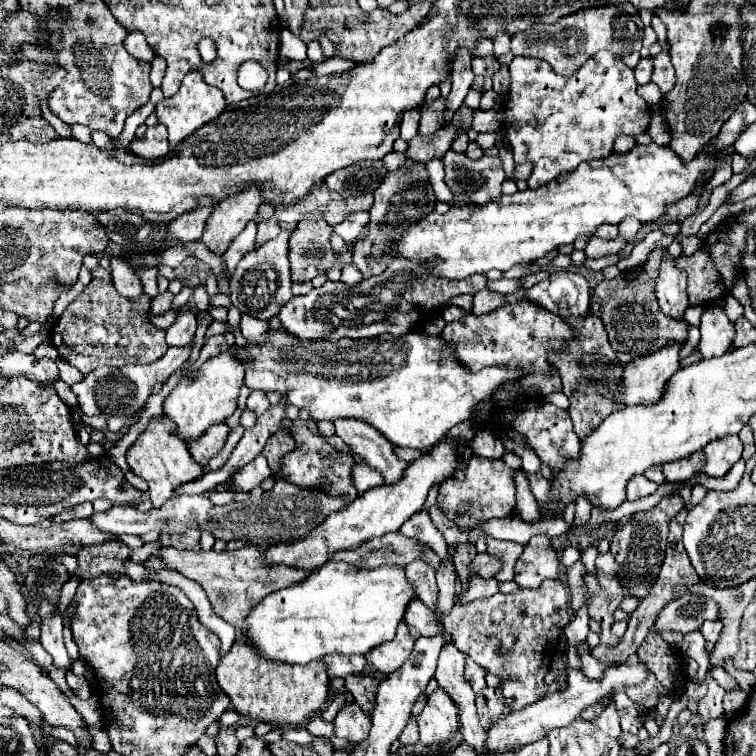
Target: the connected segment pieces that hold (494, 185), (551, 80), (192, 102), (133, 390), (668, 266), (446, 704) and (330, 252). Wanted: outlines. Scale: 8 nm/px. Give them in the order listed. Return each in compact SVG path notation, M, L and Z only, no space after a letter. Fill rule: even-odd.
M448 151L444 157L446 185L466 205L486 205L502 195L506 173L498 157L470 159L466 153Z
M610 51L596 53L572 77L554 73L548 61L514 57L510 77L504 131L514 161L532 163L532 175L526 181L530 189L574 171L584 161L610 155L618 135L638 135L650 125L650 107L636 95L634 71Z
M192 69L182 79L182 85L180 85L178 93L172 95L172 97L164 97L156 105L156 115L158 115L158 121L162 125L166 125L166 129L168 129L168 141L170 141L170 147L174 149L186 135L194 133L200 125L204 125L204 123L212 121L214 117L218 117L224 111L224 105L226 105L226 99L220 93L220 89L208 85L204 81L202 73L198 69Z
M190 343L188 347L184 347L184 349L170 347L170 349L164 353L164 357L160 357L158 361L154 361L154 363L150 363L150 365L124 365L122 369L118 369L118 367L106 367L106 365L104 365L104 367L94 369L94 371L88 373L80 383L74 383L74 385L72 385L72 391L74 391L74 393L78 395L78 399L80 399L80 409L82 409L82 413L88 415L88 417L100 417L100 419L134 415L140 407L144 407L146 399L152 395L152 387L154 387L156 383L164 383L182 363L188 361L188 357L190 357L190 347L192 347L192 343Z
M664 257L660 265L660 277L656 283L656 299L660 303L662 313L672 319L682 319L684 311L690 307L684 271L674 267L672 257Z
M436 689L428 697L424 711L416 719L420 727L420 743L424 747L446 745L460 731L458 721L460 719L458 719L456 703L448 697L448 693L444 693L442 689Z
M320 217L318 221L304 219L296 225L288 241L292 281L310 281L312 275L316 277L320 273L326 273L330 267L334 267L336 253L330 245L332 233L334 233L332 225L328 225L328 221Z

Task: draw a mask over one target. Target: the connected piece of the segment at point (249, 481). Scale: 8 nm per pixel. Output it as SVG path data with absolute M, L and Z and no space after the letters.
M258 455L254 461L250 461L248 465L244 465L242 469L238 469L238 473L232 477L230 481L230 489L218 493L212 491L208 497L212 501L218 501L218 505L226 505L230 501L236 501L236 495L240 493L248 493L252 491L256 485L260 485L266 477L270 477L270 467L266 463L264 455Z

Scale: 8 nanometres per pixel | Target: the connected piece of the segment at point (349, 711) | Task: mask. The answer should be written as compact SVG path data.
M352 701L338 711L334 719L334 733L336 737L346 737L354 743L360 743L368 737L370 725L370 717L360 709L356 701Z

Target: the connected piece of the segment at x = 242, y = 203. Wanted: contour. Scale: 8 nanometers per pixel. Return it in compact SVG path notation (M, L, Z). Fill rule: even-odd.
M256 187L220 201L220 205L208 219L202 243L214 255L222 255L230 247L234 237L246 227L246 223L254 219L258 205L262 205L262 197Z

